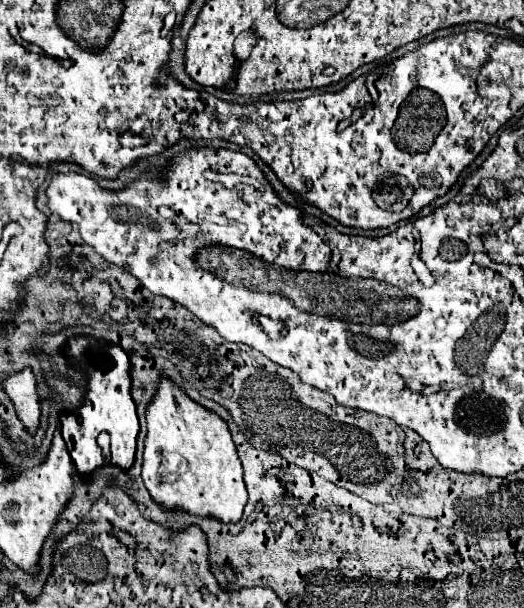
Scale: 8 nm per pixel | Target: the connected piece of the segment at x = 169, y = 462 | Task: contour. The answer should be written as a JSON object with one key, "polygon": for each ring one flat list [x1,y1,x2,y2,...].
{"polygon":[[161,379,147,407,147,429,143,481,155,503,197,517,213,517,221,523,237,523,247,503,247,489,225,421,191,401,169,379]]}

